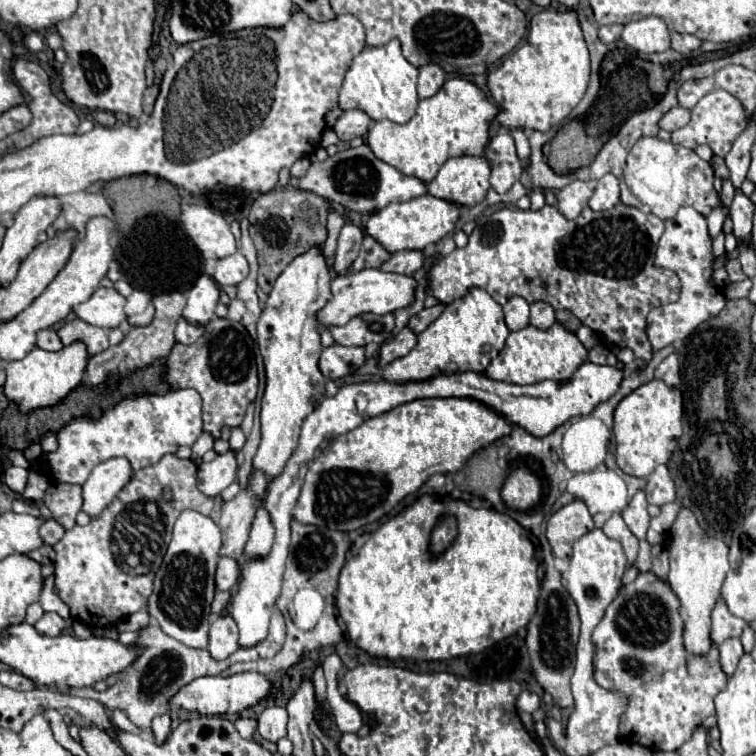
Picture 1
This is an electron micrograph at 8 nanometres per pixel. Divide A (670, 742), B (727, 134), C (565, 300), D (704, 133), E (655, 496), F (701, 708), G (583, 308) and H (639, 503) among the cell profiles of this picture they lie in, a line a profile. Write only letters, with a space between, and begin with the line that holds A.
A F
B D
C G
E
H

